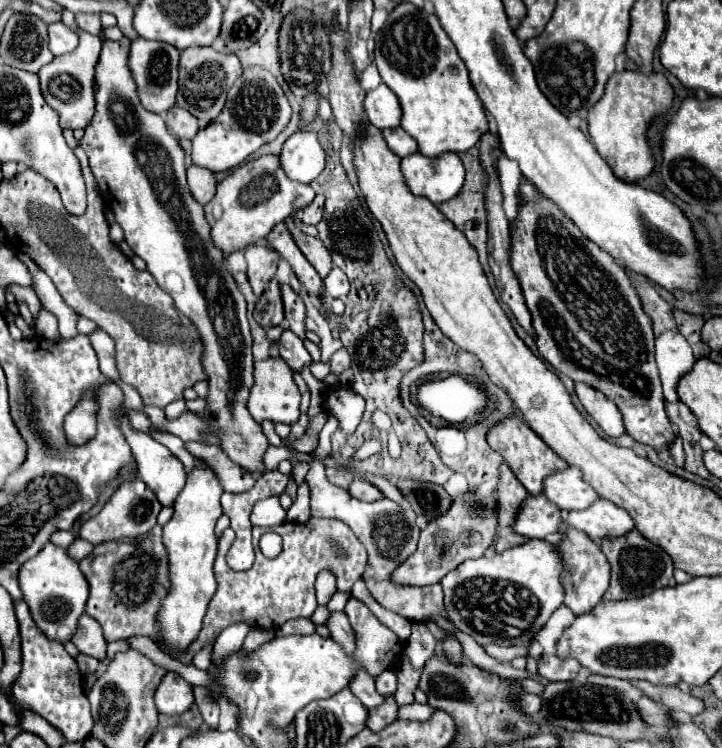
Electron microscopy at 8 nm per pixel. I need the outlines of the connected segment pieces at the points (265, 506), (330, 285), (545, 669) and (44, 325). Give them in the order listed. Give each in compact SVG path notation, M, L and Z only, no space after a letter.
M268 497L254 505L250 521L254 525L280 525L286 521L286 511L282 509L278 497Z
M338 267L332 269L332 273L324 279L324 291L328 297L336 297L336 299L344 299L348 297L350 291L350 281L346 277L346 273Z
M544 653L538 659L538 673L548 681L572 681L578 677L578 671L580 671L580 663L576 659L560 661L556 655L548 655L548 653Z
M40 307L40 315L36 319L36 333L40 337L46 337L46 339L58 339L60 337L58 319L46 307Z

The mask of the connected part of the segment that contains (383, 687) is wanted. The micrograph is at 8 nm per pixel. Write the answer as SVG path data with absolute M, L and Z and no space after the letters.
M394 671L380 673L380 677L376 677L376 689L384 697L394 695L396 693L396 673Z

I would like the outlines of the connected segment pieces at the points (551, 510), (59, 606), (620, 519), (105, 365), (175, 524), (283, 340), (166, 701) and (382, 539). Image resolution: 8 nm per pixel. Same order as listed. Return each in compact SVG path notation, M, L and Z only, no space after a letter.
M530 495L518 509L512 531L524 537L544 539L548 533L556 533L560 525L560 509L552 505L544 495Z
M46 543L44 549L28 559L18 571L18 583L24 595L24 601L30 607L36 627L50 639L68 643L76 631L78 617L84 613L88 599L88 583L82 577L82 571L74 559L66 555L66 549Z
M600 497L584 511L570 511L566 521L570 527L588 533L594 541L600 541L606 535L618 537L620 533L628 533L628 529L634 527L634 521L624 509Z
M96 327L92 333L88 333L88 339L90 339L90 343L98 355L100 371L104 371L104 375L108 379L116 381L118 371L116 371L116 363L114 363L114 341L112 341L112 337L104 329Z
M204 463L188 473L188 481L174 503L174 515L164 525L164 545L170 555L170 581L172 589L162 601L160 609L160 631L168 647L186 649L202 629L202 617L206 613L208 601L216 591L216 579L212 573L212 563L216 557L218 539L214 533L216 521L222 515L220 495L224 487L220 485L214 469Z
M284 327L282 337L278 341L278 349L280 349L280 357L296 371L300 371L304 365L310 365L310 361L312 361L302 339L286 327Z
M166 673L154 693L154 703L162 715L182 715L192 703L192 685L178 673Z
M328 415L328 421L324 425L324 429L320 431L320 439L318 439L318 447L312 453L312 461L310 461L310 471L306 475L306 481L310 485L310 493L312 493L312 517L318 519L338 519L342 523L346 523L354 535L360 539L360 543L366 547L368 551L368 565L366 571L362 575L368 591L372 593L372 597L386 607L388 611L394 611L406 619L418 621L418 619L428 619L428 615L440 615L446 617L444 606L444 593L440 583L423 586L423 587L396 587L390 583L390 575L392 569L400 563L406 561L408 555L412 555L416 551L416 543L418 543L418 535L420 529L416 527L416 513L410 507L402 507L398 503L394 503L392 499L380 499L374 503L364 503L356 497L352 497L346 489L340 489L336 485L332 485L326 479L324 467L322 463L326 459L330 459L332 449L330 449L330 435L338 429L336 419L332 415Z

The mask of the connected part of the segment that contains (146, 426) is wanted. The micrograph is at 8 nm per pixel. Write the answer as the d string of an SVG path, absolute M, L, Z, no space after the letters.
M128 411L128 415L130 415L130 425L132 425L134 429L138 429L138 431L142 431L142 433L148 433L148 431L152 429L148 417L146 417L142 411Z

